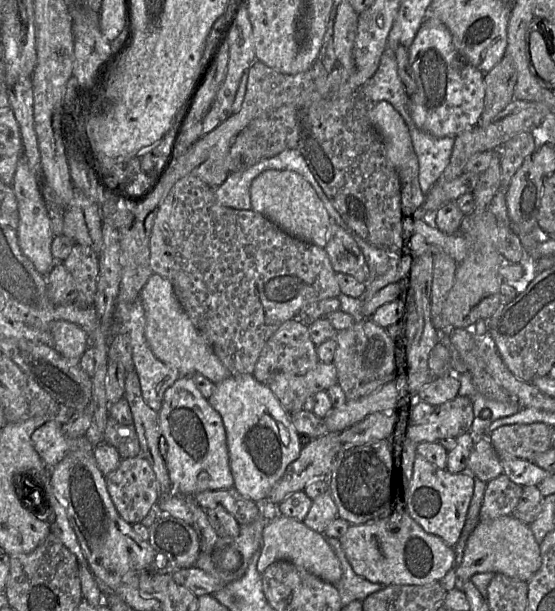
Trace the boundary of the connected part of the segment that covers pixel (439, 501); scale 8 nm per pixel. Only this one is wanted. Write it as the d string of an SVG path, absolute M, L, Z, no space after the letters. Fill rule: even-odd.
M420 455L416 456L413 477L407 492L406 512L427 532L454 548L459 541L474 493L474 476L450 473Z

